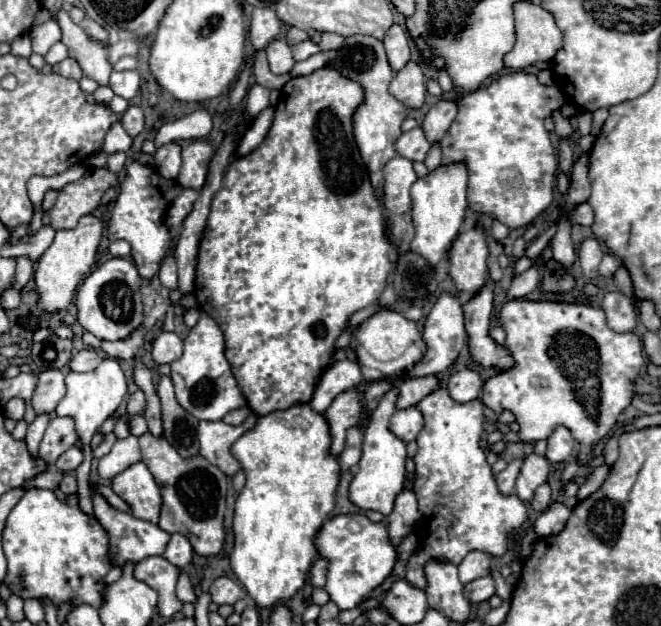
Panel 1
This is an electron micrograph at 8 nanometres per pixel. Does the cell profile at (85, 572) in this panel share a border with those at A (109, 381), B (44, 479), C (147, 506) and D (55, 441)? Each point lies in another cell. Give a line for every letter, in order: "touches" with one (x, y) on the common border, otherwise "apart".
A: touches (81, 509)
B: touches (39, 487)
C: apart
D: apart

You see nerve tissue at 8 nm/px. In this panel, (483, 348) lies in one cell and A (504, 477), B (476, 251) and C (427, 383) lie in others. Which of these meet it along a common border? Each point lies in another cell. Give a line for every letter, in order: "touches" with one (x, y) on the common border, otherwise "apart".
A: apart
B: touches (479, 289)
C: apart

